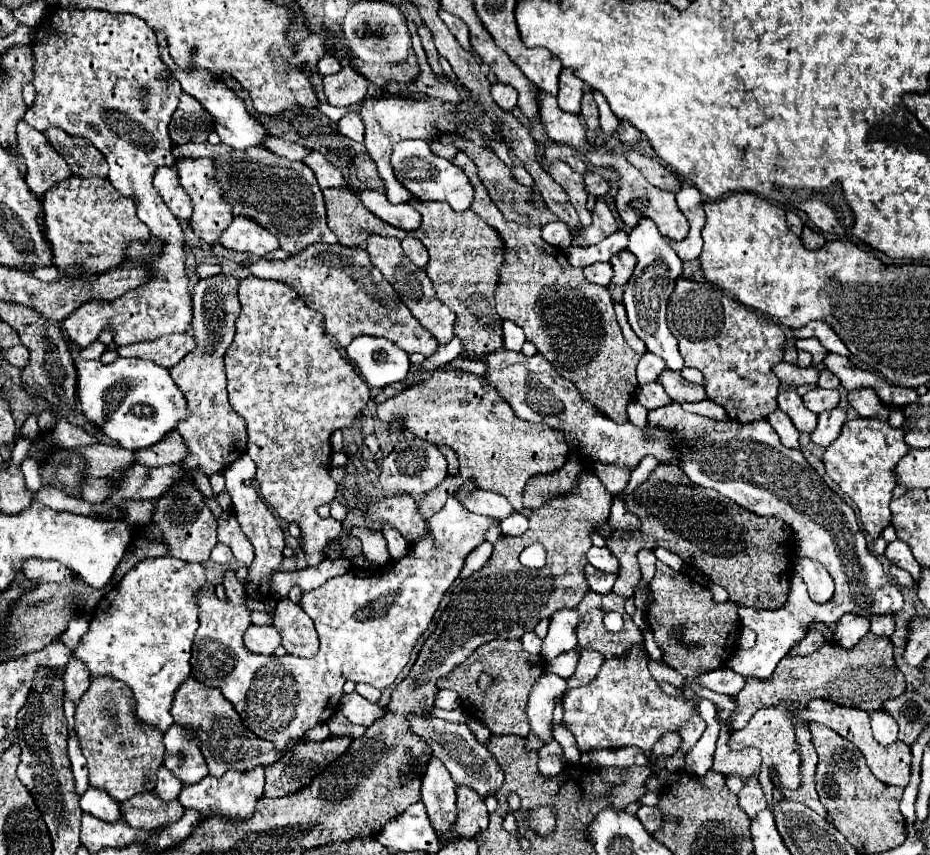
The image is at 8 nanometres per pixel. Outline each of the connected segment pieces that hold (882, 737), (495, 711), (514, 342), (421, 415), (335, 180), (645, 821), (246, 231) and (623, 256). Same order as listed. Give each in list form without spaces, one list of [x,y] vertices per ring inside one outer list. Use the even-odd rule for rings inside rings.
[[[874,711],[870,725],[872,725],[874,739],[880,745],[892,745],[896,741],[898,725],[896,725],[896,721],[886,711]]]
[[[494,639],[480,645],[462,665],[456,665],[456,669],[452,669],[444,679],[436,681],[436,687],[456,691],[460,695],[460,707],[464,713],[482,721],[494,735],[512,733],[526,737],[530,733],[530,723],[526,717],[528,695],[542,673],[542,657],[526,653],[518,639]],[[482,673],[492,677],[492,685],[486,691],[478,687],[478,677]]]
[[[504,321],[504,347],[508,351],[520,351],[524,341],[526,341],[526,337],[524,337],[522,329],[512,321]]]
[[[438,369],[438,371],[434,371],[430,381],[396,393],[394,397],[390,397],[378,405],[378,419],[384,423],[400,421],[402,429],[406,429],[406,431],[414,433],[416,437],[430,441],[434,445],[448,445],[458,455],[458,461],[460,461],[458,475],[448,475],[434,491],[422,495],[422,499],[418,501],[420,515],[424,515],[426,519],[432,517],[434,511],[440,509],[440,505],[444,505],[446,499],[452,497],[454,491],[464,481],[470,481],[470,479],[476,481],[476,487],[480,487],[480,489],[490,489],[498,495],[504,495],[516,511],[522,511],[524,509],[522,507],[522,489],[524,489],[526,481],[538,473],[554,473],[568,459],[568,443],[560,431],[552,431],[544,423],[532,424],[524,419],[518,419],[512,413],[512,407],[500,397],[500,393],[494,387],[490,387],[484,381],[484,377],[474,375],[470,371],[462,371],[462,369]]]
[[[312,151],[312,153],[308,153],[308,157],[304,157],[304,165],[308,165],[314,171],[314,177],[316,177],[320,189],[346,187],[346,181],[342,177],[342,173],[336,167],[332,167],[332,163],[328,163],[324,159],[324,155]]]
[[[642,805],[640,809],[638,809],[638,819],[640,819],[640,823],[650,831],[650,833],[654,833],[656,829],[660,829],[660,825],[662,825],[662,821],[664,821],[664,815],[660,813],[660,809],[658,807],[648,807],[648,805]]]
[[[236,217],[232,225],[224,229],[218,243],[230,251],[252,253],[258,257],[278,249],[278,239],[248,217]]]
[[[622,249],[620,253],[616,253],[612,259],[612,269],[614,269],[614,277],[612,277],[612,283],[614,285],[626,285],[628,279],[632,277],[632,271],[636,267],[636,257],[628,251],[628,249]]]

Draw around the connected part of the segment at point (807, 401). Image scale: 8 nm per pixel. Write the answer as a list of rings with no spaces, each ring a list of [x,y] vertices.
[[[812,389],[804,395],[804,405],[812,411],[812,413],[822,413],[822,411],[830,411],[834,407],[838,407],[840,401],[840,393],[838,391],[828,391],[828,389]]]

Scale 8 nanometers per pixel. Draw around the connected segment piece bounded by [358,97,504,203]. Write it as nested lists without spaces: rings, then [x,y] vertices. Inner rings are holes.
[[[368,97],[360,103],[358,113],[366,125],[366,149],[378,165],[380,177],[386,183],[386,195],[392,203],[408,203],[412,197],[412,193],[408,193],[408,189],[404,189],[404,185],[400,185],[400,181],[394,177],[394,171],[390,165],[392,145],[396,141],[424,139],[430,142],[438,135],[452,133],[452,135],[470,139],[488,151],[494,151],[490,145],[492,141],[504,141],[500,123],[488,117],[484,107],[472,99],[458,101],[452,105],[450,101],[442,101],[436,97],[424,97],[424,99],[422,97]]]

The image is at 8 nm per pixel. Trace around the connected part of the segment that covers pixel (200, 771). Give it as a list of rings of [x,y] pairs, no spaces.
[[[172,725],[164,735],[166,757],[164,767],[182,781],[182,785],[194,785],[208,775],[206,761],[200,753],[200,741],[188,735],[186,729]]]

